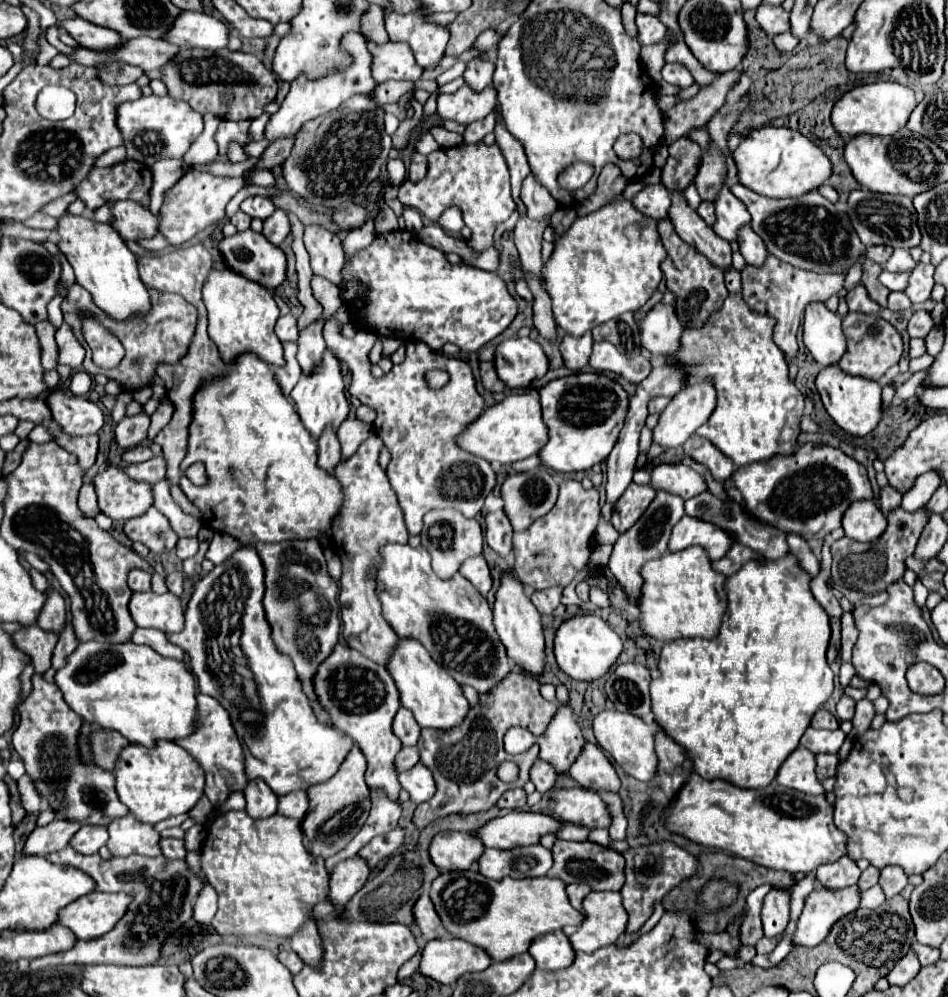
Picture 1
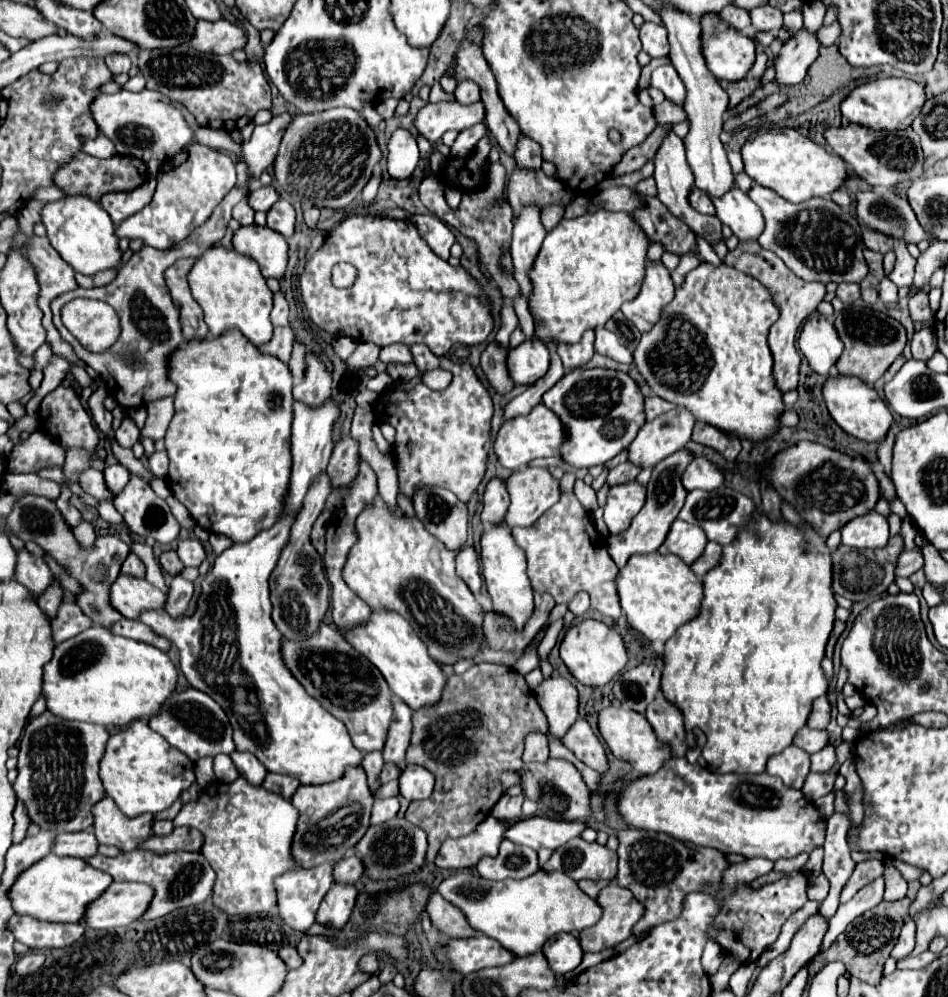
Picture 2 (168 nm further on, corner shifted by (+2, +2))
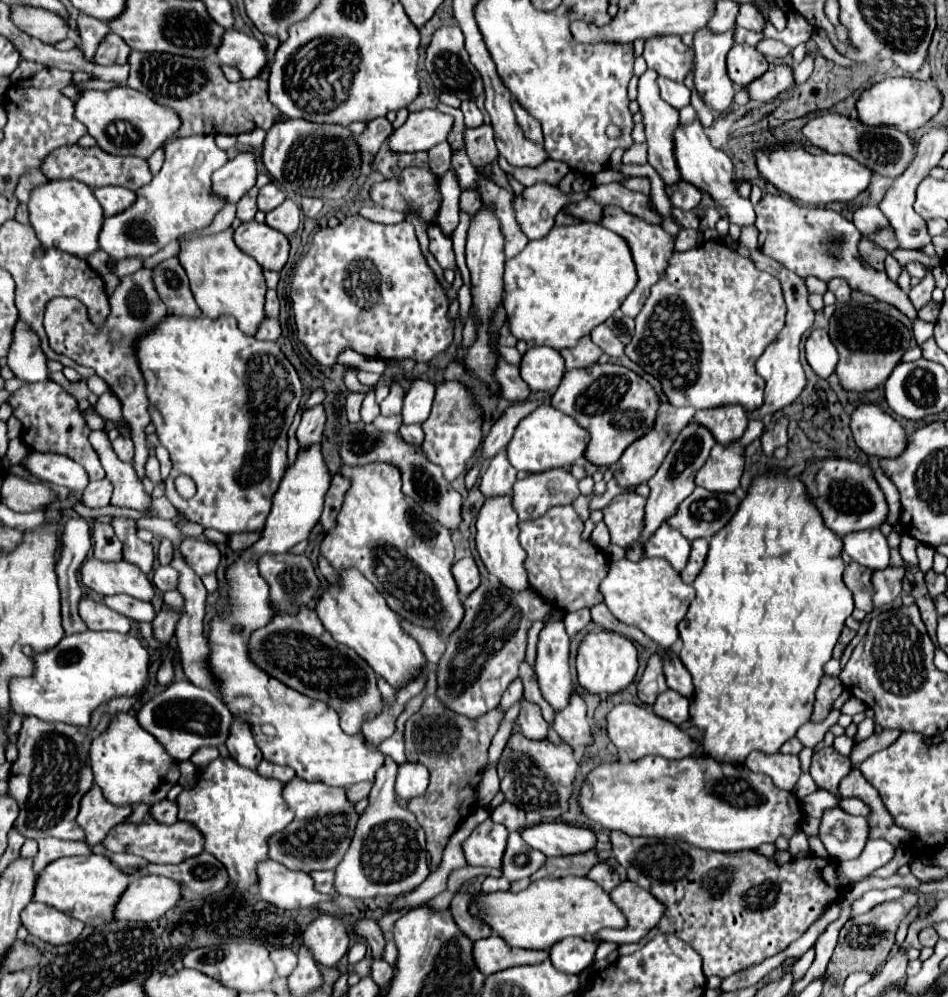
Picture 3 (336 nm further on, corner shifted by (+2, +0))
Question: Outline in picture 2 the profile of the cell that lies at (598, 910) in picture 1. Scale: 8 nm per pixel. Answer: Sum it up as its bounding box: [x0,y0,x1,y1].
[580,882,644,952]

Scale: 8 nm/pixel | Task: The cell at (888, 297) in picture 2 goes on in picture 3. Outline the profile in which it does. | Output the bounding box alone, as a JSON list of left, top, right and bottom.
[754,194,918,320]

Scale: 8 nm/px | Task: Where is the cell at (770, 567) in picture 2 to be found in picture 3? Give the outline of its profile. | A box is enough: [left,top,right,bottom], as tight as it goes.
[678,474,854,764]

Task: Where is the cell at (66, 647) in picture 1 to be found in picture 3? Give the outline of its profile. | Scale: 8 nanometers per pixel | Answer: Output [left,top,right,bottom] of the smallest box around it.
[56,518,90,634]

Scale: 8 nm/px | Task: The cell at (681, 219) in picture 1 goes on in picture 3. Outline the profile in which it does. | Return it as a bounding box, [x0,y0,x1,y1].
[638,70,678,184]

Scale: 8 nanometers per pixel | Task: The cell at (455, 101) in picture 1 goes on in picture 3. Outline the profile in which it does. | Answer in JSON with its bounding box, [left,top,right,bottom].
[388,110,452,152]

